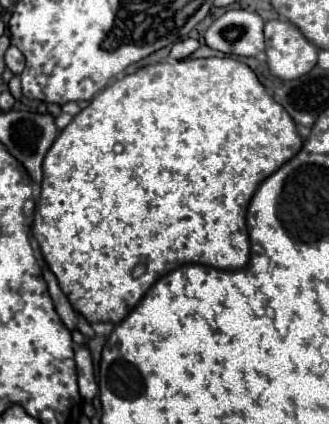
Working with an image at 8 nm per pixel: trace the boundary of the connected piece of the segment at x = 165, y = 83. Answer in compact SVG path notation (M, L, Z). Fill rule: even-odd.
M222 56L222 58L184 58L172 62L158 62L152 66L144 66L134 74L126 74L116 80L100 94L92 98L92 102L80 110L72 122L58 134L52 148L48 150L42 170L42 194L40 194L34 214L32 232L40 244L42 256L48 262L50 270L56 274L60 288L64 294L68 292L68 300L76 312L80 312L88 322L114 322L118 324L146 294L150 284L168 270L180 264L204 264L220 270L240 270L246 266L250 258L250 240L246 228L246 208L256 192L256 188L286 164L298 150L302 148L302 138L296 132L296 122L286 114L284 106L274 102L274 98L260 84L256 74L244 62Z

